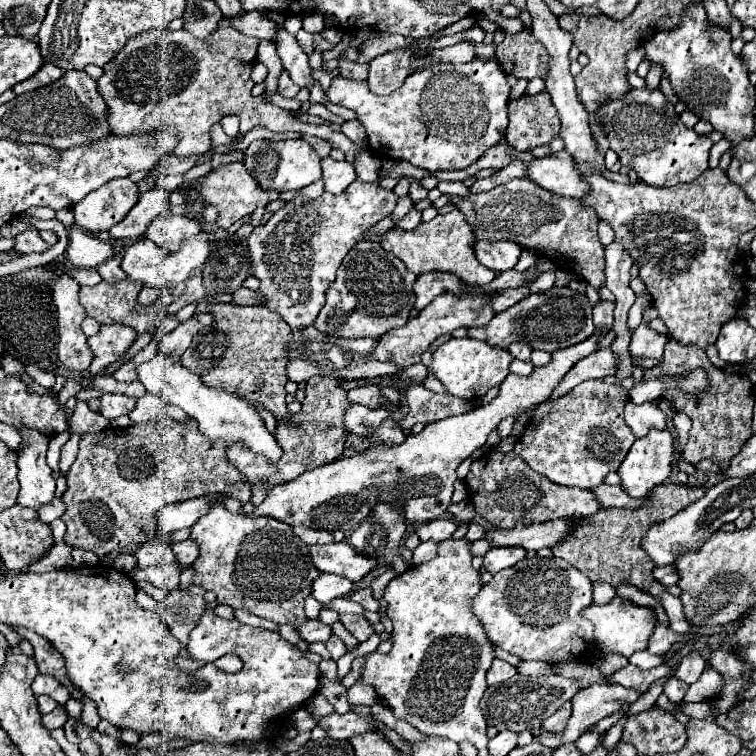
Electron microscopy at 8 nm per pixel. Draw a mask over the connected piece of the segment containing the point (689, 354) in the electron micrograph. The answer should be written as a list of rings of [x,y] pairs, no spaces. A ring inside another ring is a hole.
[[[671,341],[671,367],[665,367],[663,363],[659,363],[657,367],[645,371],[645,379],[679,373],[679,369],[697,369],[697,367],[703,367],[709,373],[711,385],[707,393],[691,395],[679,389],[669,389],[665,397],[675,403],[677,411],[685,411],[693,421],[693,427],[689,431],[689,441],[683,449],[683,459],[693,465],[697,465],[703,459],[713,459],[721,467],[721,471],[725,471],[729,467],[729,461],[741,451],[745,441],[753,435],[751,423],[753,423],[755,389],[749,377],[741,373],[727,375],[721,369],[713,367],[713,363],[707,359],[703,349],[697,349],[691,345],[677,345],[677,341]]]

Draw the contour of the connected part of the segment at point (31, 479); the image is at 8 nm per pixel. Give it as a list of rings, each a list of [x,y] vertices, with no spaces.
[[[21,427],[25,437],[25,445],[19,451],[19,497],[17,503],[31,509],[41,509],[43,505],[53,501],[55,479],[51,477],[51,469],[45,463],[45,453],[49,445],[49,437],[45,433]]]

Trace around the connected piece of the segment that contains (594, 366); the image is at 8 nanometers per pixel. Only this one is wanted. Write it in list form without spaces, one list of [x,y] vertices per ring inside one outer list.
[[[605,347],[601,351],[591,353],[589,357],[577,361],[571,371],[561,379],[561,383],[554,389],[550,399],[555,400],[563,397],[567,391],[571,391],[573,387],[577,387],[583,381],[589,379],[603,379],[607,375],[615,375],[617,373],[617,357],[611,353],[611,347]]]

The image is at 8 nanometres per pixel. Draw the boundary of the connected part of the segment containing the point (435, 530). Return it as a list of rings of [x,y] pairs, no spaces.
[[[435,519],[435,521],[429,521],[429,523],[423,523],[419,529],[417,529],[417,535],[421,541],[445,541],[453,535],[453,531],[457,529],[455,521],[451,519]]]

